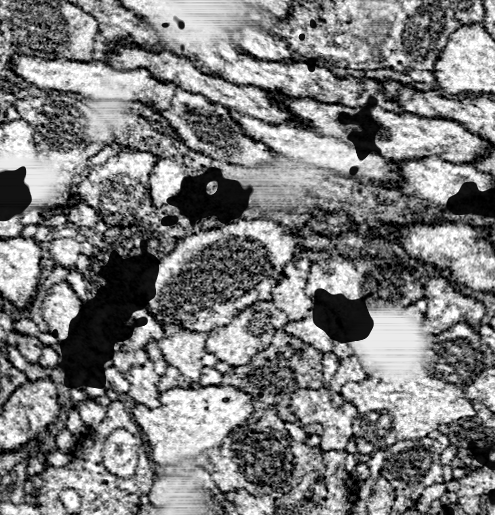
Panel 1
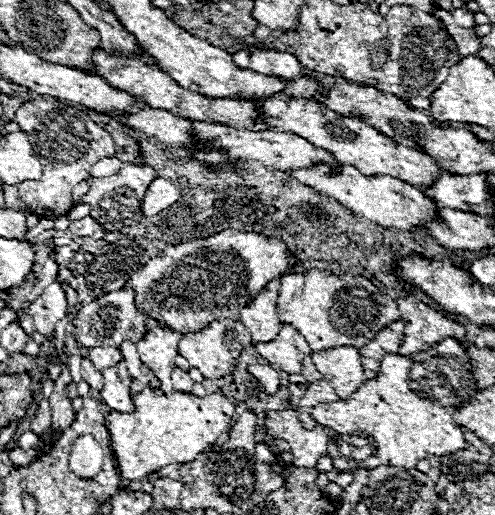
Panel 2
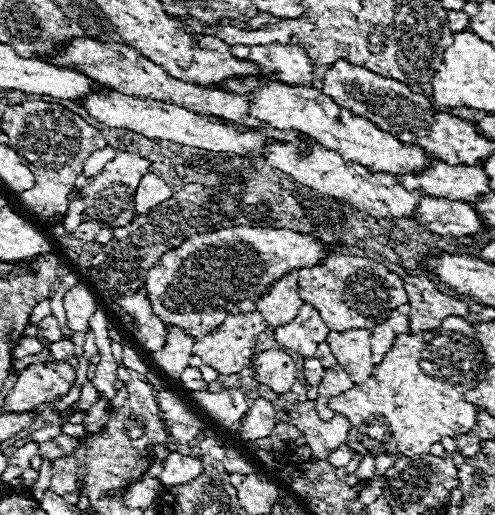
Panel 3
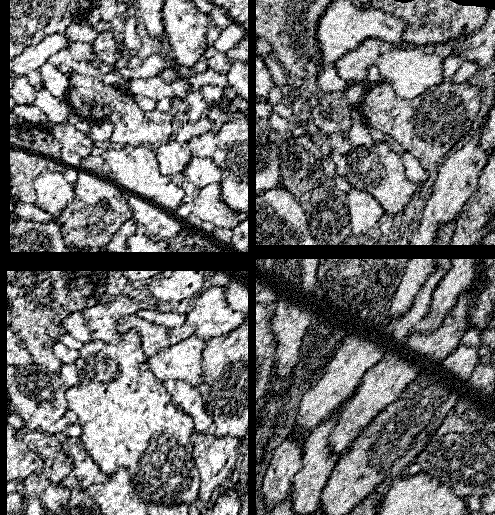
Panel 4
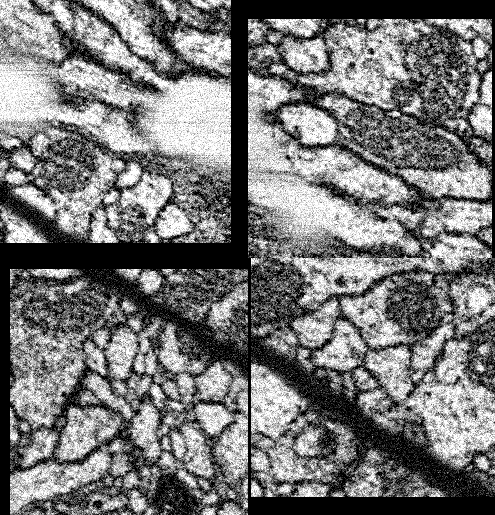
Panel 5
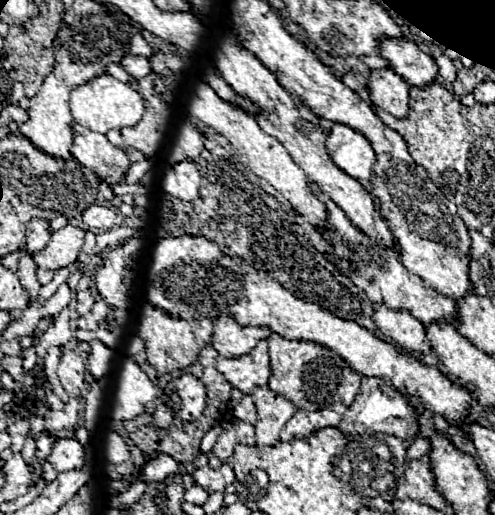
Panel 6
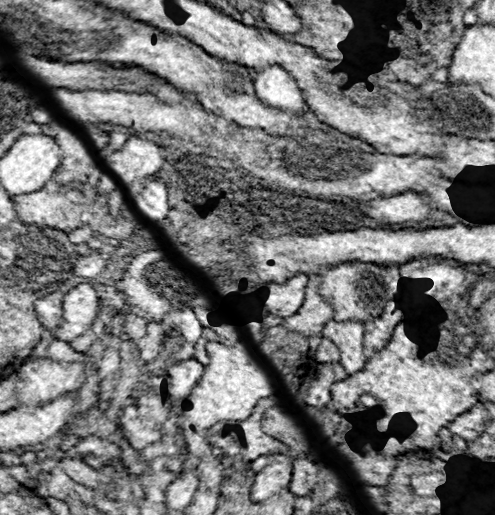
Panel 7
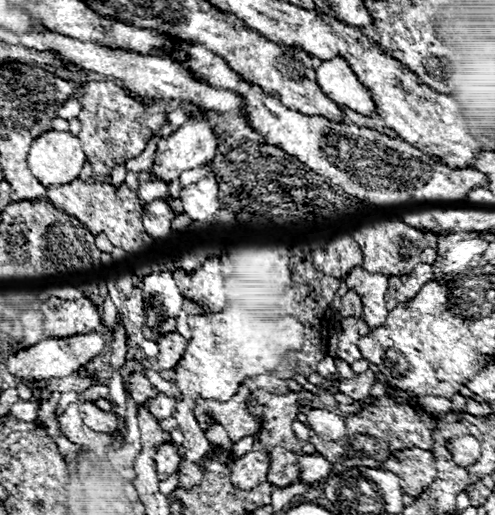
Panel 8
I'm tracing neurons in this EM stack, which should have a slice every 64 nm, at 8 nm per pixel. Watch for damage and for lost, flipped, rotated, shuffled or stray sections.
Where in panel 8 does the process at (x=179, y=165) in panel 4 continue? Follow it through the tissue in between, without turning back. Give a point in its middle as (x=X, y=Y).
(x=170, y=350)

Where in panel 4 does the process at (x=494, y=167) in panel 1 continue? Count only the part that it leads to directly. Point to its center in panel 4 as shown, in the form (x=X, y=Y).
(x=316, y=463)

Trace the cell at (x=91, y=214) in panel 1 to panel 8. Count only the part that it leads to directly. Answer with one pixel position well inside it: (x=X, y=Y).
(x=158, y=225)

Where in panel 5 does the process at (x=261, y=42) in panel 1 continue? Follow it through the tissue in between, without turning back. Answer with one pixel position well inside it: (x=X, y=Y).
(x=314, y=127)

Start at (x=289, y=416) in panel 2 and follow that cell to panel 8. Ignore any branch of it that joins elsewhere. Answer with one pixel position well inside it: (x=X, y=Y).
(x=356, y=390)

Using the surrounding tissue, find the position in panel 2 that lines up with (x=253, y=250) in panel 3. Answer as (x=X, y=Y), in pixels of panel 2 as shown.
(x=245, y=256)

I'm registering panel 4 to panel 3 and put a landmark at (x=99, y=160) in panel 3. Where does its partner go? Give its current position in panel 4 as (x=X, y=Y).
(x=408, y=160)

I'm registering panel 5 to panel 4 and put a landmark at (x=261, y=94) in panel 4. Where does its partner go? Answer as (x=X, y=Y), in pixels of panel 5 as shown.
(x=137, y=337)

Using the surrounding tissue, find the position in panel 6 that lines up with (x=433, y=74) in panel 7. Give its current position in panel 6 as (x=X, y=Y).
(x=484, y=225)

